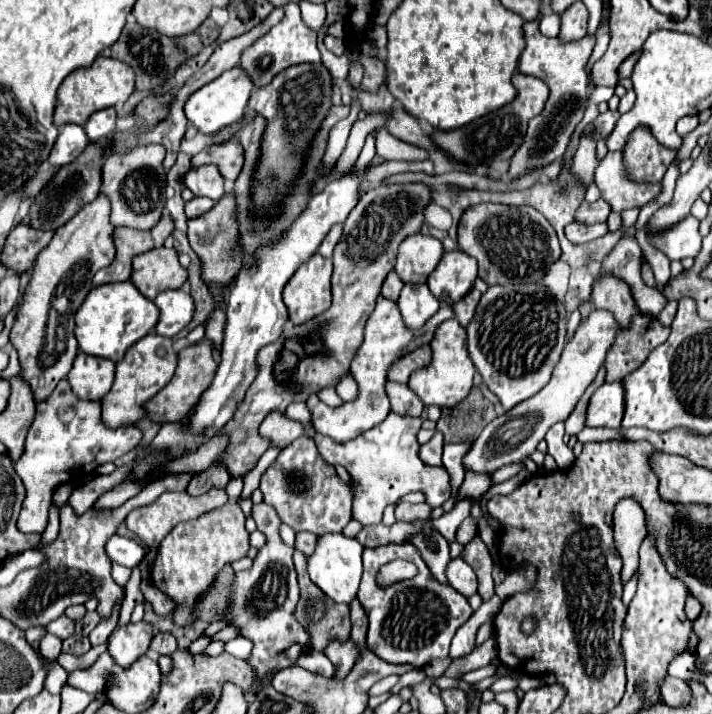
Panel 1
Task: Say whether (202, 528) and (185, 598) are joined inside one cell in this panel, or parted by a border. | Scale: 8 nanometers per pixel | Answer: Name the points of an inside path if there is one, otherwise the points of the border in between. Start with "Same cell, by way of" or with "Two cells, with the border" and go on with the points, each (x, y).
Same cell, by way of (191, 562)

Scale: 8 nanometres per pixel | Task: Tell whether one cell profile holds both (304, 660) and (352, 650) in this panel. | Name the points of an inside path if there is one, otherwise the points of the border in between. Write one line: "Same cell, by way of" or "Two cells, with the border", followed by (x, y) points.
Two cells, with the border (323, 652), (329, 658), (329, 661), (331, 661), (331, 663), (333, 663), (333, 665), (335, 665), (335, 667), (337, 668), (337, 672), (334, 678)

